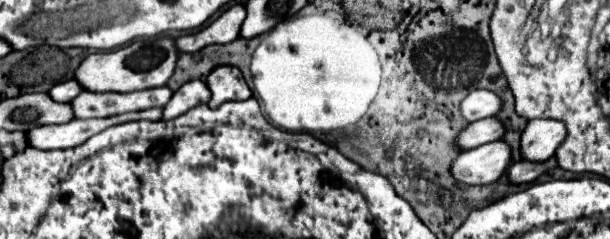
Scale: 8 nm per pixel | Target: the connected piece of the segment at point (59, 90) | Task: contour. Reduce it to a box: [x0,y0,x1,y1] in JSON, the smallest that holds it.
[48,80,82,102]

